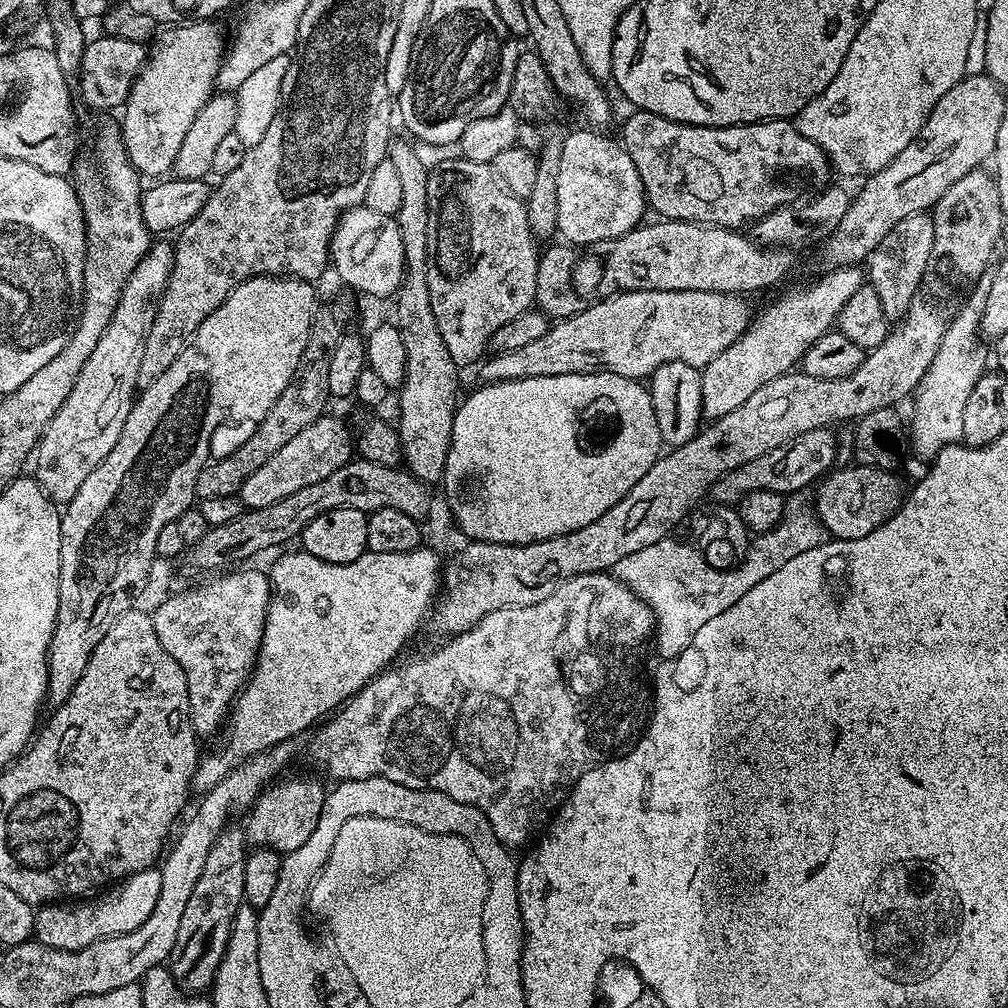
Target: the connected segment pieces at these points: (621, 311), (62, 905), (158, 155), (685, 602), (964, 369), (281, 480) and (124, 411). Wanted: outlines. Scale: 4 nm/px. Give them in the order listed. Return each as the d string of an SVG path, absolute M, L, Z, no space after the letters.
M642 290L614 292L600 299L604 300L589 303L568 320L553 323L542 338L527 346L489 355L479 365L481 381L603 371L643 381L666 362L686 362L703 370L726 346L734 346L754 319L747 299L727 292Z
M153 866L124 877L91 898L80 898L75 902L53 902L37 907L35 939L58 950L82 950L99 940L138 930L138 926L142 926L142 922L146 922L146 918L154 914L160 891L162 874L159 867Z
M197 19L193 23L184 22L179 26L165 27L164 33L161 31L155 37L151 45L153 48L150 48L144 61L144 69L138 74L128 95L128 102L122 109L124 149L130 162L144 178L160 178L172 172L172 163L174 158L178 158L182 138L186 138L186 130L190 130L190 122L198 118L198 110L206 106L206 102L214 95L214 89L217 87L216 76L225 58L226 40L220 37L220 28L216 25L218 23L211 19Z
M804 504L789 511L775 528L761 532L749 543L748 552L734 568L715 568L706 562L703 552L696 556L700 548L683 544L677 538L659 540L654 546L646 546L635 554L622 558L614 569L616 579L623 580L647 602L654 621L654 641L660 660L672 660L686 646L692 644L694 634L710 622L726 606L738 602L746 590L758 586L762 578L770 578L777 570L782 570L790 558L814 550L814 546L825 543L826 533L819 516L813 514Z
M948 342L938 350L938 354L934 354L930 370L926 370L914 393L916 413L912 416L912 444L918 455L931 458L946 446L957 443L962 430L962 410L966 410L966 398L970 398L974 382L978 382L985 371L984 356L976 348Z
M325 414L319 416L306 430L294 434L278 454L272 455L246 482L242 482L238 493L240 503L251 510L262 506L274 506L274 502L282 502L286 494L294 494L302 490L302 486L310 486L314 482L322 482L329 474L334 474L338 466L347 464L354 456L354 432L336 416Z
M156 242L142 262L138 262L120 295L120 304L112 315L112 321L106 326L102 338L98 338L94 354L86 358L86 366L82 366L82 374L78 374L74 390L70 390L66 402L62 402L58 414L54 414L40 437L34 453L34 478L57 505L67 504L74 494L78 494L82 482L86 482L106 454L114 450L114 442L118 442L118 434L122 434L132 401L138 395L138 366L142 366L142 350L146 346L150 326L154 326L175 257L171 243Z

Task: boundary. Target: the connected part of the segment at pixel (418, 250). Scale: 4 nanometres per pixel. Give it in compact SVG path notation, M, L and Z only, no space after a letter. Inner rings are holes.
M400 138L393 139L392 143L388 145L387 160L394 162L394 167L398 173L398 186L402 190L402 202L400 208L395 214L396 225L398 232L402 234L402 250L404 251L404 277L400 283L400 288L396 291L394 303L396 303L396 317L394 323L396 328L402 334L402 342L406 346L406 378L400 384L398 395L400 395L400 424L398 423L398 431L400 433L400 455L402 457L402 464L407 471L411 472L418 480L423 480L425 484L435 485L436 480L439 481L444 474L444 467L446 466L446 458L450 450L450 442L452 441L452 423L454 422L454 414L458 407L458 395L456 391L460 388L460 372L461 369L454 362L454 358L450 358L450 350L446 350L446 342L442 342L442 334L438 331L438 322L434 322L434 310L430 306L430 282L428 281L428 247L426 246L426 238L430 238L430 206L428 205L428 173L429 169L422 166L422 162L418 158L418 154L414 154L412 144L409 141L400 140Z

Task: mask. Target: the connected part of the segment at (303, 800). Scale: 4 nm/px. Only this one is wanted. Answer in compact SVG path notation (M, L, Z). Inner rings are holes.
M292 776L289 780L284 779L280 778L269 784L246 816L247 839L255 847L272 848L281 854L298 850L298 846L304 845L306 838L314 834L314 826L318 826L318 818L322 818L326 795L323 779L315 780L312 776Z

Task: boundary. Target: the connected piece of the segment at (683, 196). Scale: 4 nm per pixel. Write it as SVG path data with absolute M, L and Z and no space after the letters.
M636 110L631 114L633 116L624 124L622 143L638 170L638 178L642 178L647 207L651 211L653 208L657 212L655 215L665 220L685 220L740 230L769 216L775 208L797 203L798 198L805 195L804 187L820 190L829 183L828 156L787 119L707 128L697 124L679 124L653 112Z

